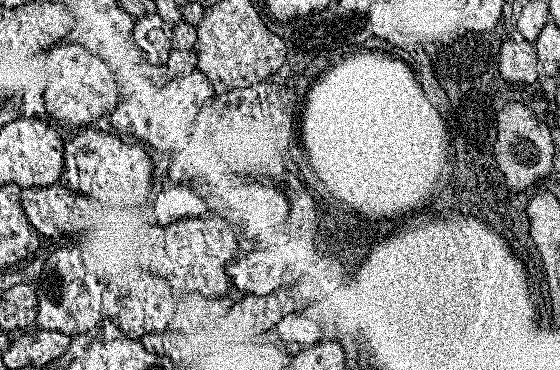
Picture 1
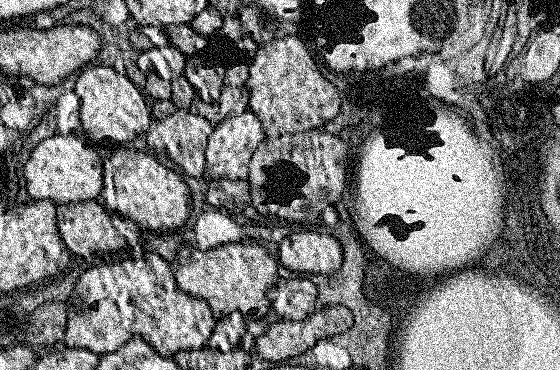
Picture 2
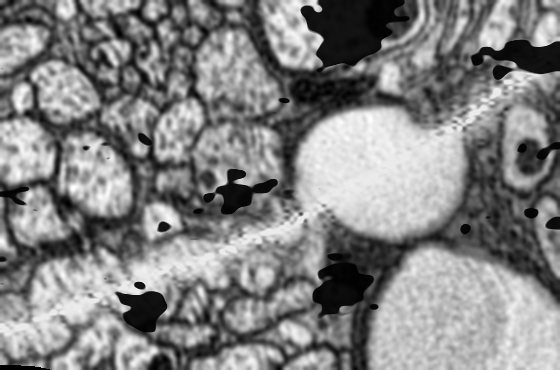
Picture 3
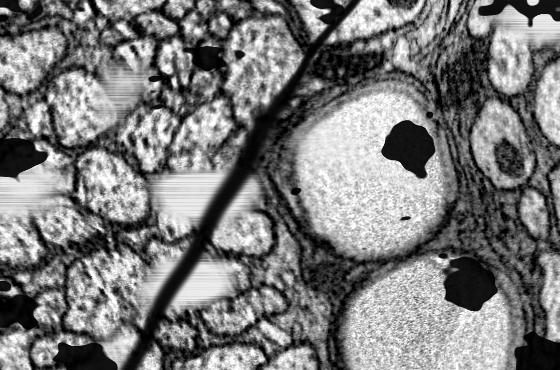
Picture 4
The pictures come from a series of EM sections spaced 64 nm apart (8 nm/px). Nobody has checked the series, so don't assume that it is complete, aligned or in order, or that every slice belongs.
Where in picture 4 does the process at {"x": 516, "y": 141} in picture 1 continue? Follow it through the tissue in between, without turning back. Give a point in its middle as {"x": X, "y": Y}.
{"x": 500, "y": 147}

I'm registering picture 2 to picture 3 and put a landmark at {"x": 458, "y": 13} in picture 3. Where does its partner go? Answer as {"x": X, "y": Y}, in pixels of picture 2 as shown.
{"x": 505, "y": 30}

